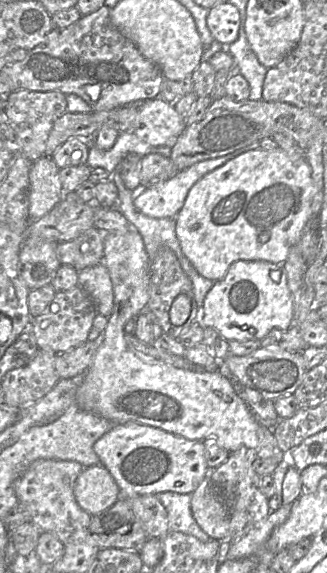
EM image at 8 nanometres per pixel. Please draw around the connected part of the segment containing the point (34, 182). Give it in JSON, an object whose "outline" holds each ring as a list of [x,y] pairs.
{"outline":[[[43,156],[33,162],[29,172],[29,218],[37,220],[61,200],[63,188],[60,179],[60,168],[52,157]]]}

